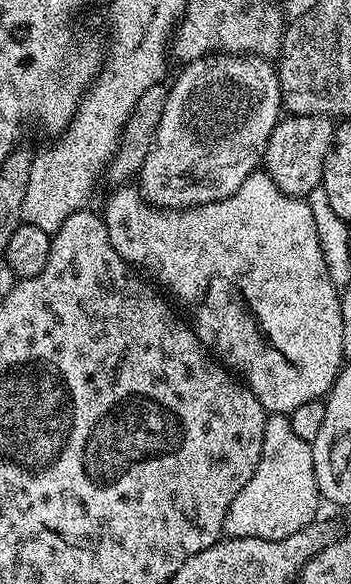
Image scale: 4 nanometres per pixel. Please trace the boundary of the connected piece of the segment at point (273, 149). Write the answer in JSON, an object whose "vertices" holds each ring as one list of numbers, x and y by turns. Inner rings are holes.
{"vertices":[[285,115,274,126,268,139,262,161,263,171,287,196,311,197,311,192,321,187,324,157,332,143,334,124,327,115]]}

